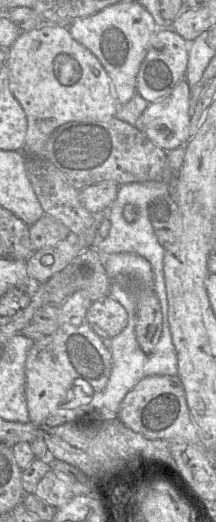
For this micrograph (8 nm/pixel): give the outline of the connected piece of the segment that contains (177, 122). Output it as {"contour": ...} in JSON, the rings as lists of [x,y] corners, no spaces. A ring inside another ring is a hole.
{"contour":[[[182,79],[164,98],[149,103],[137,126],[165,151],[184,147],[189,140],[191,89]]]}

